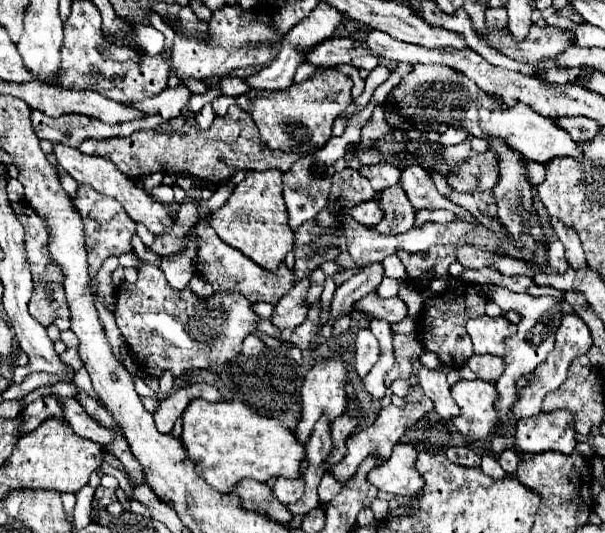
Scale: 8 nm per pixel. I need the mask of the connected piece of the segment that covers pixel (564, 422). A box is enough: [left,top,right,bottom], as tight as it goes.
[513,411,575,453]

